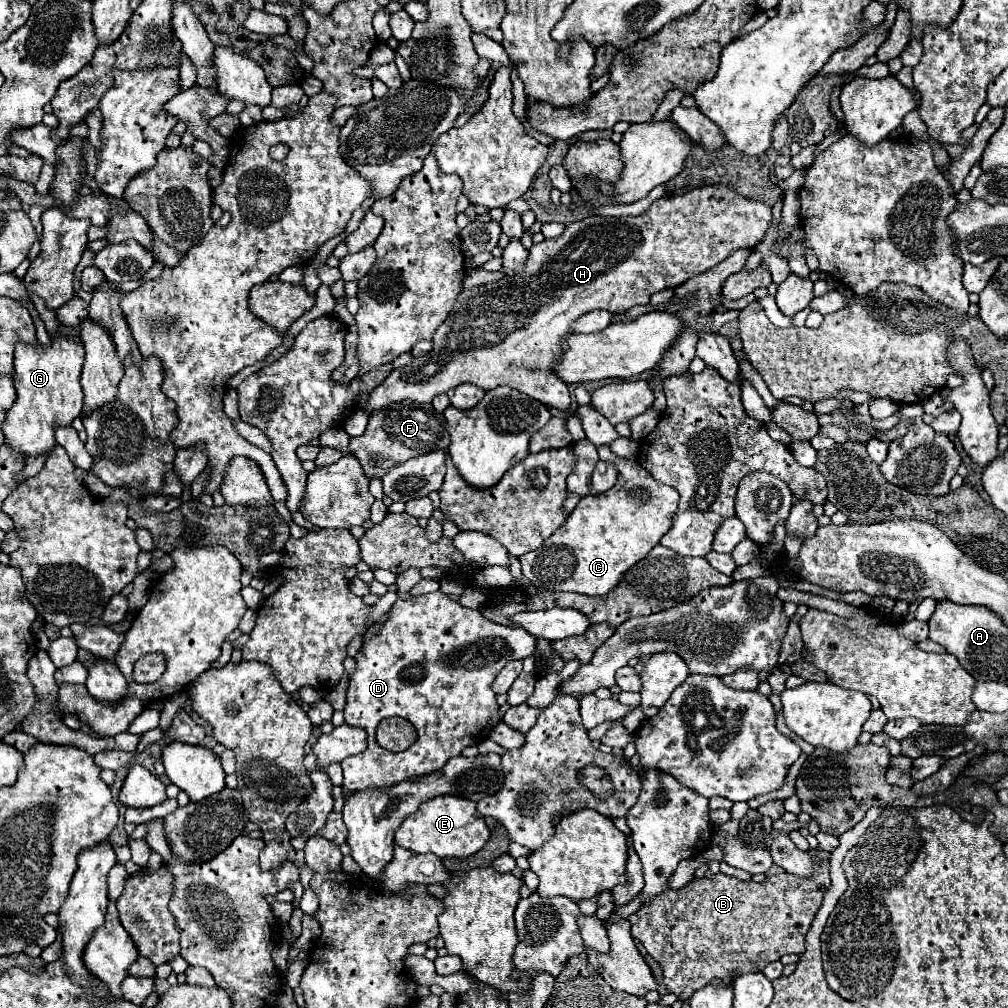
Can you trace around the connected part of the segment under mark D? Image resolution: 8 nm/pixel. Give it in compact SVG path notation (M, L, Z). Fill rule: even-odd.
M435 591L421 597L397 599L389 609L387 619L383 621L377 635L365 639L359 653L355 655L355 675L349 677L347 687L347 705L345 705L345 723L363 727L367 731L367 749L359 755L347 757L343 767L343 793L365 791L373 787L389 789L391 785L421 777L441 769L451 757L461 755L469 745L477 745L489 737L491 729L501 721L499 705L493 699L491 683L497 673L509 661L523 661L525 657L535 655L537 639L521 627L505 627L489 621L477 609L467 609L459 601L453 601L449 595ZM385 717L403 717L411 721L417 729L417 741L401 753L385 751L375 741L375 729Z

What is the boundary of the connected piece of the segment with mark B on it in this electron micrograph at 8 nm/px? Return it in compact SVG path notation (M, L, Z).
M813 859L813 875L797 877L793 873L779 873L767 877L763 883L755 881L739 881L737 877L717 873L713 877L693 879L681 889L669 889L669 893L661 893L661 897L653 899L653 905L641 907L637 913L629 917L631 935L637 937L647 953L661 963L665 973L665 987L668 993L675 994L682 1002L689 999L689 991L697 991L699 985L707 985L711 979L721 979L731 983L739 973L761 971L767 963L781 959L783 955L795 953L801 955L805 951L805 935L821 909L823 895L831 885L829 879L829 861Z

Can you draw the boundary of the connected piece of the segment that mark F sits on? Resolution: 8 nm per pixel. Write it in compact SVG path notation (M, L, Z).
M413 401L393 403L385 409L373 411L365 433L361 437L351 437L351 443L349 443L349 451L359 459L367 479L381 479L389 469L405 463L411 457L417 457L435 449L445 451L447 447L449 447L449 435L445 431L443 415L437 413L431 403L419 405Z

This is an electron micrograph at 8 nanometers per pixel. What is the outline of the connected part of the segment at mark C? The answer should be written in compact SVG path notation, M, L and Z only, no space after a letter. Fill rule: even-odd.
M609 446L597 450L600 460L613 463L619 471L615 487L595 497L583 497L565 525L561 525L539 549L519 557L523 575L539 591L605 595L671 527L679 503L677 491L653 479L635 459L621 459Z

